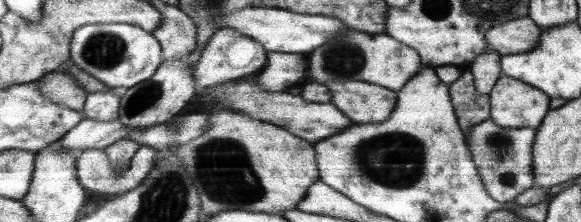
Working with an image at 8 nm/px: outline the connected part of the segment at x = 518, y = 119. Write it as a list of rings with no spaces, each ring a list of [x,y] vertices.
[[[502,76],[488,96],[492,105],[489,119],[510,129],[537,129],[554,110],[553,98],[545,91],[509,76]]]

